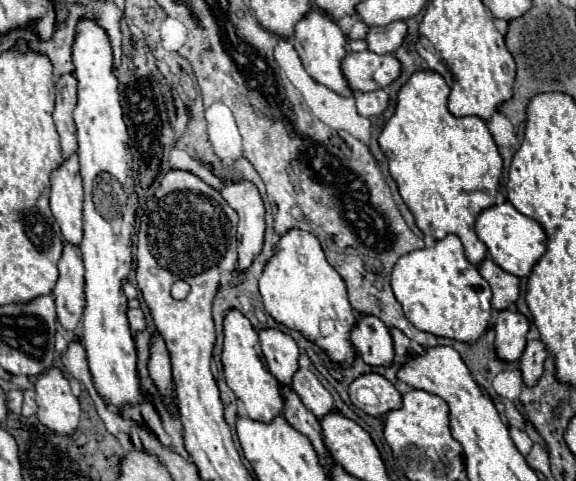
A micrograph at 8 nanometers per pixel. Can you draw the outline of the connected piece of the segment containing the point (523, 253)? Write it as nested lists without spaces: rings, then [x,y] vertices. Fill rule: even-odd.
[[[503,202],[483,210],[475,222],[475,230],[479,240],[487,246],[493,262],[513,276],[519,276],[519,278],[529,276],[537,260],[545,254],[545,240],[547,240],[545,230],[537,220],[517,212],[511,202]]]

